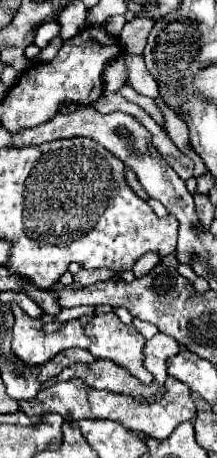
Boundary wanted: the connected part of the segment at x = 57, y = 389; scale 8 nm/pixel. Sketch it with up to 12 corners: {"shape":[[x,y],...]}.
{"shape":[[167,378],[145,404],[69,380],[19,408],[69,420],[105,418],[141,438],[165,440],[197,410],[191,390]]}

